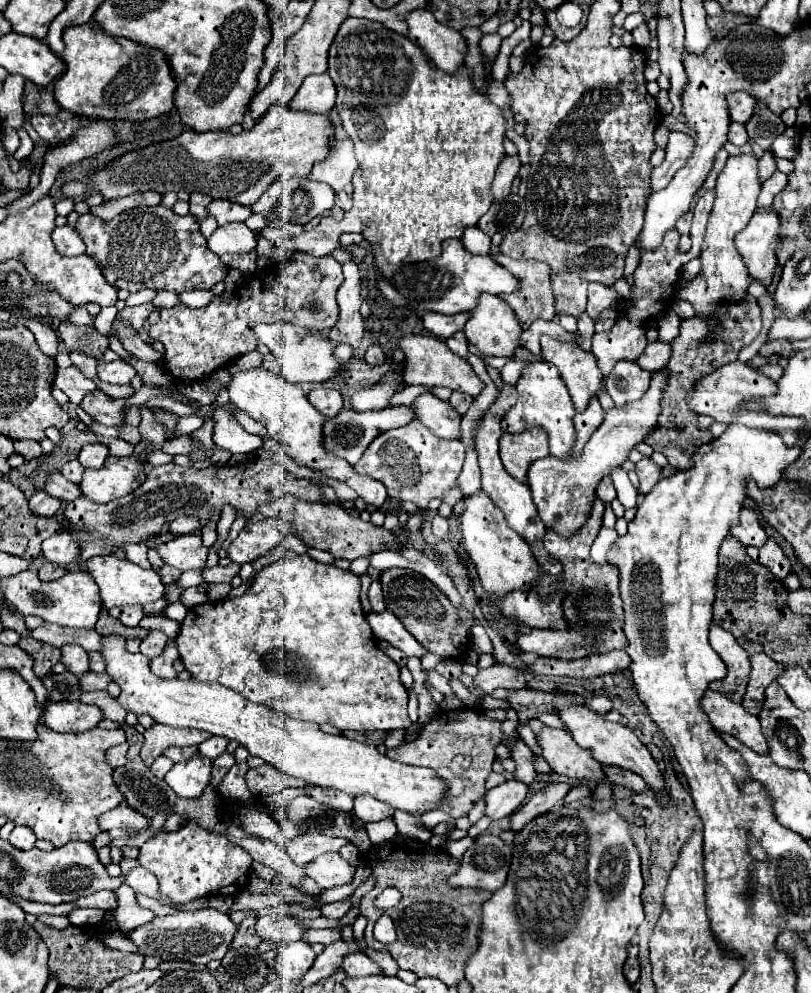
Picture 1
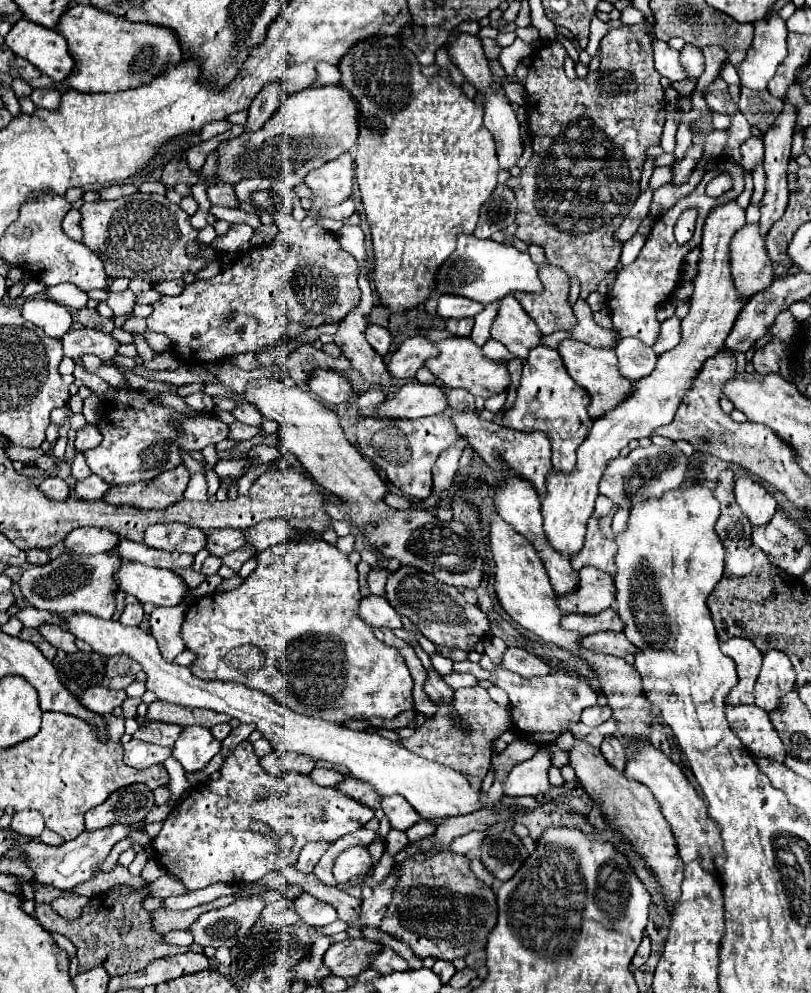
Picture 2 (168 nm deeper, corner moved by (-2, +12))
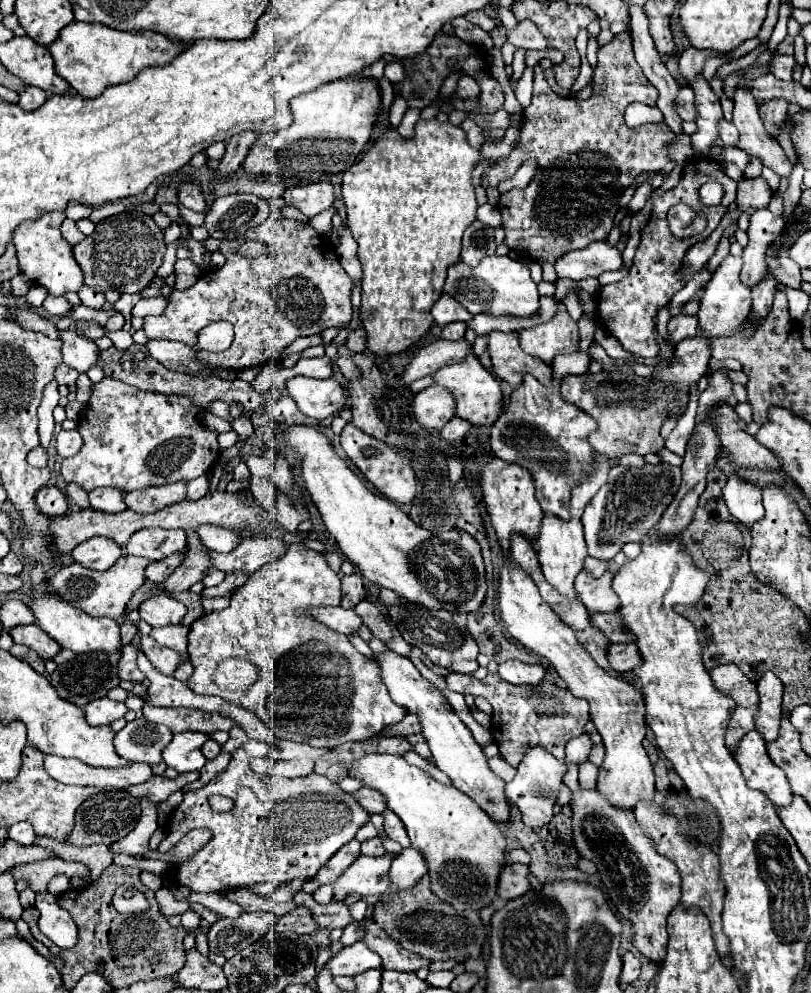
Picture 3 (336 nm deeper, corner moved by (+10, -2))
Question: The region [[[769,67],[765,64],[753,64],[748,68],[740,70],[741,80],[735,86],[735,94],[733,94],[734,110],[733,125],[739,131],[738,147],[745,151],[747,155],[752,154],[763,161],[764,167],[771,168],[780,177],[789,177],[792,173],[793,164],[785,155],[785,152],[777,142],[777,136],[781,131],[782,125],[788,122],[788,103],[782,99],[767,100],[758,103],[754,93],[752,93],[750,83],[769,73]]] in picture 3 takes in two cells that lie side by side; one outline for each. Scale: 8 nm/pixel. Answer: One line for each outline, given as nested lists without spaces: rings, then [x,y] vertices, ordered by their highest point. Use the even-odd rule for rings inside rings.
[[[753,64],[748,68],[740,70],[741,80],[735,86],[735,94],[733,94],[734,110],[733,125],[739,131],[738,147],[745,151],[747,155],[752,154],[763,161],[764,167],[771,168],[780,177],[789,177],[792,173],[793,164],[785,155],[785,152],[776,140],[771,139],[768,132],[765,131],[763,121],[760,118],[759,103],[756,101],[754,93],[752,93],[750,83],[769,73],[769,67],[765,64]]]
[[[782,99],[762,101],[759,104],[760,118],[763,121],[765,131],[771,139],[777,141],[777,136],[782,125],[788,122],[788,103]]]

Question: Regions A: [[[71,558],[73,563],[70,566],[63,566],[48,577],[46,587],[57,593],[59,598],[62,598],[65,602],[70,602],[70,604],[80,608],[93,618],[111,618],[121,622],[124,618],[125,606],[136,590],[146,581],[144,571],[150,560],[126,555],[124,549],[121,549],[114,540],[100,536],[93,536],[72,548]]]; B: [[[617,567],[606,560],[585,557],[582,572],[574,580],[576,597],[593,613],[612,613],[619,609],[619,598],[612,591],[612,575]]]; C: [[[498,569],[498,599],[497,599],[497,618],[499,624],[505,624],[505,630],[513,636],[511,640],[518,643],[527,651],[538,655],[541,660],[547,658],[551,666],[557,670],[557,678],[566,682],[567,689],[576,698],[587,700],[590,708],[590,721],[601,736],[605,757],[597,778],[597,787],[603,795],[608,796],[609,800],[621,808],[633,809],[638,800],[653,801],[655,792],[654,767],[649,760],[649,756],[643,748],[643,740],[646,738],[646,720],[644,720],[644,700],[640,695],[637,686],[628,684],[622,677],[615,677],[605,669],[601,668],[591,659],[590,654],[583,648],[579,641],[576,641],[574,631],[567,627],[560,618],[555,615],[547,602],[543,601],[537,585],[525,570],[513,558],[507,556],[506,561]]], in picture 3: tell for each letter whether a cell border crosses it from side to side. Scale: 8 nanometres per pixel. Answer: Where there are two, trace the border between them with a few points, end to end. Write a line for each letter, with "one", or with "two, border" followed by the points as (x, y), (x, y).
A: two, border (124, 554), (104, 570), (91, 569), (84, 567), (80, 563), (73, 563)
B: two, border (609, 563), (602, 575), (597, 578), (592, 578), (584, 571), (582, 572)
C: one

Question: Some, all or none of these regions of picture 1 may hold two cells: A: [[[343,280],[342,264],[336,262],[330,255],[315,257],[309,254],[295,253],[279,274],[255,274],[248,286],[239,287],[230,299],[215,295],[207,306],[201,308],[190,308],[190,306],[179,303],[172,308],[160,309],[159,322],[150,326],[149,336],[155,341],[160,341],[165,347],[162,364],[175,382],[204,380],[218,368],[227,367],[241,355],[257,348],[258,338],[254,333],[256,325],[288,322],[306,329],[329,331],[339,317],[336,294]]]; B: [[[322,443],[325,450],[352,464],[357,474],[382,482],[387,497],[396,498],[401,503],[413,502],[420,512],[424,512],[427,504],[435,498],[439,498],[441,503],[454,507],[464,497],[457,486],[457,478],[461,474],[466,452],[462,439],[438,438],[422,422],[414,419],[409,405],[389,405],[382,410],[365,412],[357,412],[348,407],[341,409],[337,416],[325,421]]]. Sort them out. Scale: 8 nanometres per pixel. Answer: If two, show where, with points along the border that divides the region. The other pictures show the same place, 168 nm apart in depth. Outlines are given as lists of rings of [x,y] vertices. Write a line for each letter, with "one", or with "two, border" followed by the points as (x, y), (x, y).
A: one
B: two, border (413, 419), (399, 427), (381, 432), (368, 445), (354, 465)

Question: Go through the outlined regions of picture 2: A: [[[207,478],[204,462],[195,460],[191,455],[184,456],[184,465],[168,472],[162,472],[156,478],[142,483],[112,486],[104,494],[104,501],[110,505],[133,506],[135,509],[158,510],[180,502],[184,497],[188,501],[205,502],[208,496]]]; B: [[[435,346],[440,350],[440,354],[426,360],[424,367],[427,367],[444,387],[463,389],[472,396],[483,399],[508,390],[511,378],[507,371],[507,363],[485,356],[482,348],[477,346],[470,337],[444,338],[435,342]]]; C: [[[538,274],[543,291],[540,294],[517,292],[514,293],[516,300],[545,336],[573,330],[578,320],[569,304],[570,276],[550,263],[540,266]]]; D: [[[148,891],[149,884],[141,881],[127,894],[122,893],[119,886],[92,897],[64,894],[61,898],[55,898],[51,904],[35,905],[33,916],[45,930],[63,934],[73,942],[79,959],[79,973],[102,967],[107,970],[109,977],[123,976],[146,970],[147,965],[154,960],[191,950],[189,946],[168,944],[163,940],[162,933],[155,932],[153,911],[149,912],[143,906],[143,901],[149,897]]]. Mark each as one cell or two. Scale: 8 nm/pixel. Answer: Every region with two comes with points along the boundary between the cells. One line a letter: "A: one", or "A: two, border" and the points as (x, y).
A: two, border (185, 465), (189, 473), (189, 479), (182, 493), (183, 496)
B: one
C: one
D: two, border (90, 897), (79, 916), (71, 921), (57, 914), (50, 904)

